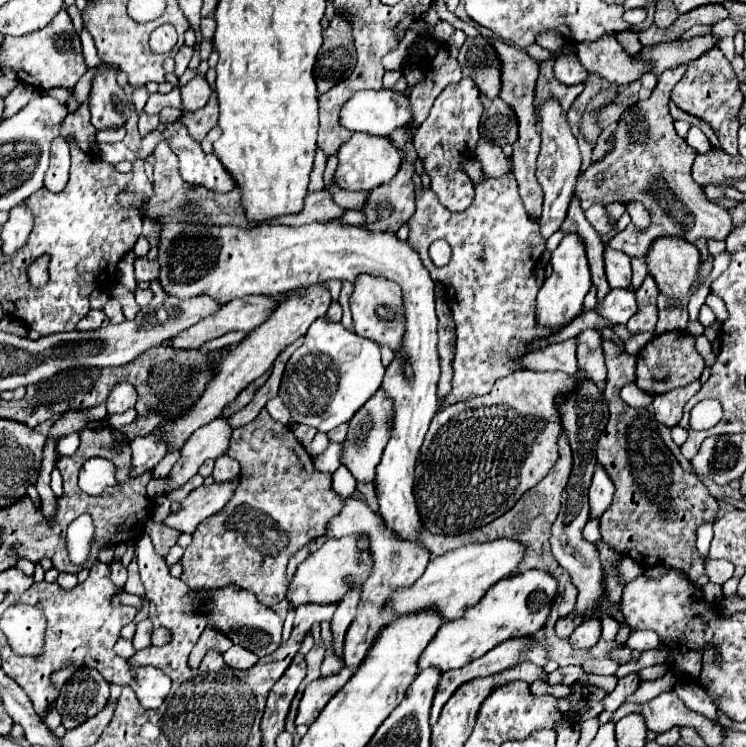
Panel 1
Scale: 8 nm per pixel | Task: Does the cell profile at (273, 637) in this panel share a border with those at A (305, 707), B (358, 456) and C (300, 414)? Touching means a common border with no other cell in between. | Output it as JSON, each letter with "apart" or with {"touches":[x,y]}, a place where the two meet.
{"A":"apart","B":"apart","C":"apart"}

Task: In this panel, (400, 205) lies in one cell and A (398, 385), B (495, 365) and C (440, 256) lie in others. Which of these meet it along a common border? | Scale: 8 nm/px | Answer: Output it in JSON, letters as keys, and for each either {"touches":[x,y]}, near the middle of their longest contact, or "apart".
{"A":{"touches":[377,230]},"B":{"touches":[414,207]},"C":"apart"}

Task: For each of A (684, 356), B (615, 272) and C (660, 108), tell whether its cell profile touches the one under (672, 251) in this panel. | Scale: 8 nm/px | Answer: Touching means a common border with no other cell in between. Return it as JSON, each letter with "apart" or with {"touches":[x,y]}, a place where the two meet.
{"A":"apart","B":"apart","C":{"touches":[681,239]}}

